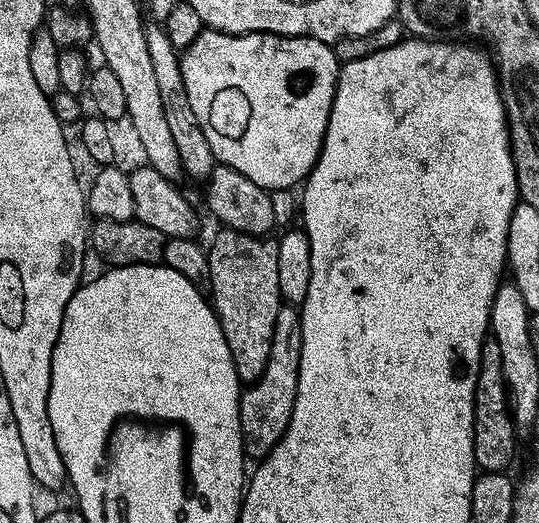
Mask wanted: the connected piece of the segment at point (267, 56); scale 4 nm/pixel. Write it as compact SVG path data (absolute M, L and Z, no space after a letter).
M205 31L198 41L183 53L181 58L181 70L183 71L183 83L187 83L187 96L191 99L191 108L195 110L195 119L199 119L199 127L203 127L203 135L207 135L207 143L211 143L211 151L215 151L218 162L224 168L239 171L239 175L247 175L247 179L251 179L251 183L255 183L259 187L270 191L278 191L277 189L293 189L297 184L300 186L302 182L312 173L316 167L318 159L321 157L321 148L325 146L325 132L329 126L331 119L331 111L333 110L333 100L337 94L337 81L341 77L342 62L337 60L337 55L332 45L324 45L322 41L316 41L310 37L274 37L271 33L246 33L244 35L234 35L231 33L218 33L216 31Z

